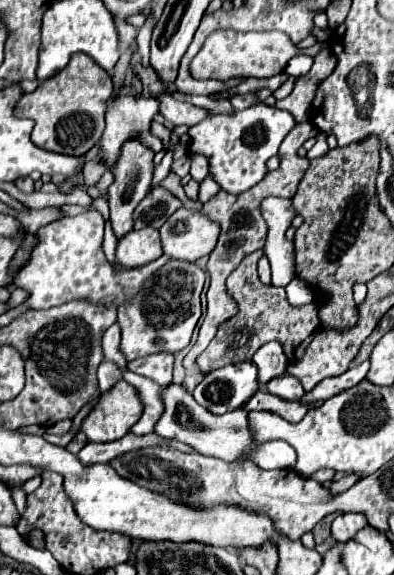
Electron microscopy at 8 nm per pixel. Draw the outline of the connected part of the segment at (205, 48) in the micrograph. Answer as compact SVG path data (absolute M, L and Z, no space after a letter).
M218 30L212 32L202 44L200 52L190 62L190 76L196 80L220 80L228 82L232 78L270 78L280 74L288 60L296 54L307 54L315 57L320 51L329 48L328 42L316 43L306 49L298 49L290 36L280 30L270 32L234 32L234 30Z

